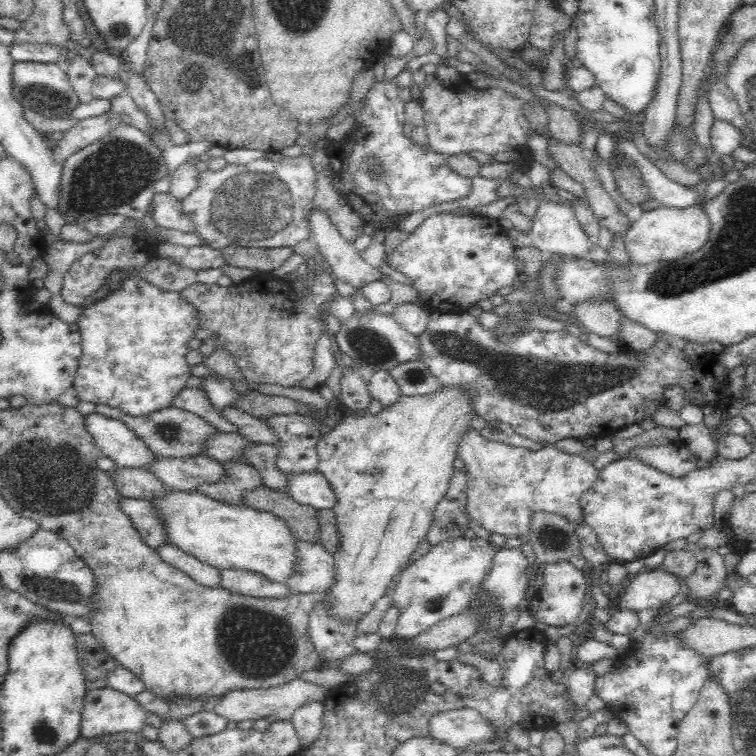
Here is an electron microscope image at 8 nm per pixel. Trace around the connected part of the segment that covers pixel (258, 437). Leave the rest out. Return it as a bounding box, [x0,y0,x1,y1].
[218,407,277,444]

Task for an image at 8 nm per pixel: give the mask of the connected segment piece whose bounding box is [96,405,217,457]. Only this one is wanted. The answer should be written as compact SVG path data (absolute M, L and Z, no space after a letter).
M107 405L96 406L96 413L107 418L120 420L132 430L141 442L154 454L162 457L188 457L201 455L205 439L217 431L206 420L174 406L168 406L141 416L122 413L118 408Z

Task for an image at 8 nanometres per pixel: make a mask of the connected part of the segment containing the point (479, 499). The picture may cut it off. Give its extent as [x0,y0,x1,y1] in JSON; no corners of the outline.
[456,426,600,539]

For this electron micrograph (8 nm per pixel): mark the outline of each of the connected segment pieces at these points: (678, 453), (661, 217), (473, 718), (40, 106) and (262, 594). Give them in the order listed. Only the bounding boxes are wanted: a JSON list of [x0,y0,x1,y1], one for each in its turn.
[[628,443,697,477],[622,205,710,265],[428,707,492,748],[11,62,80,119],[218,568,289,598]]

